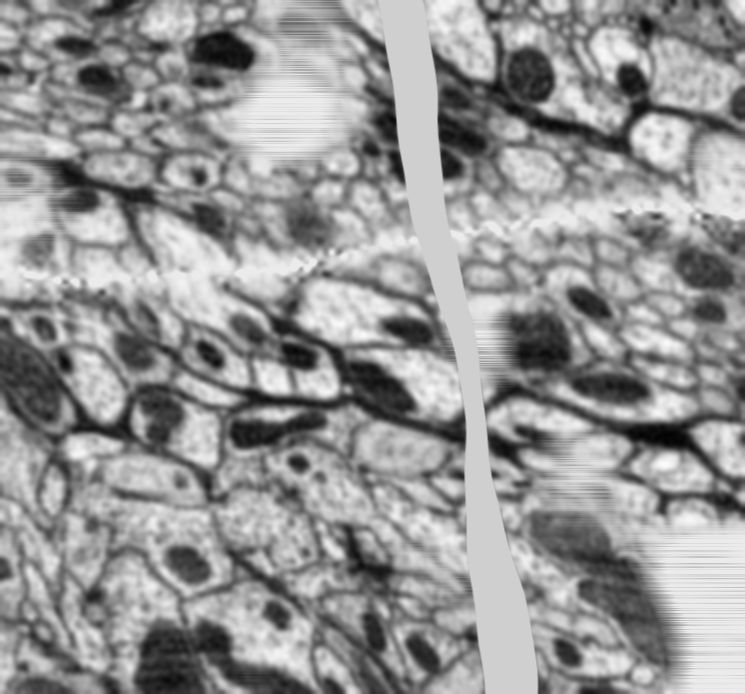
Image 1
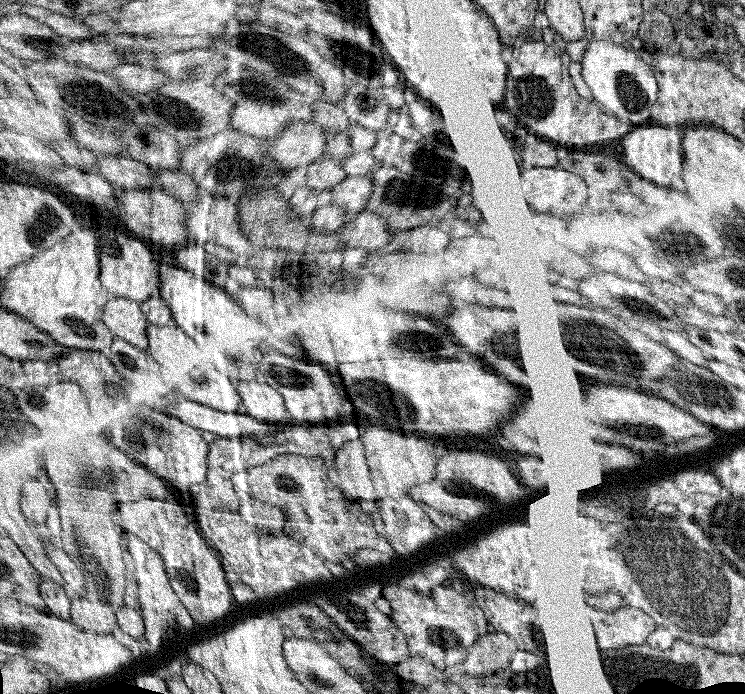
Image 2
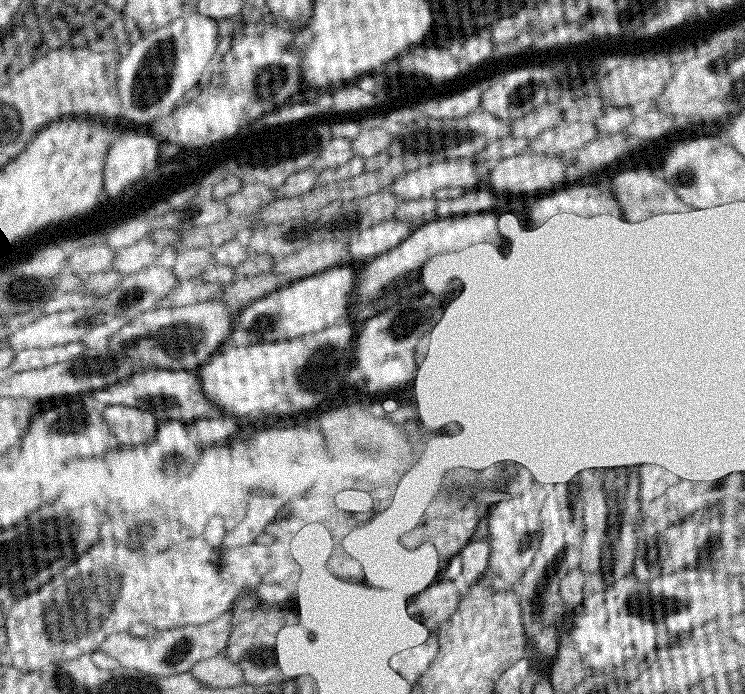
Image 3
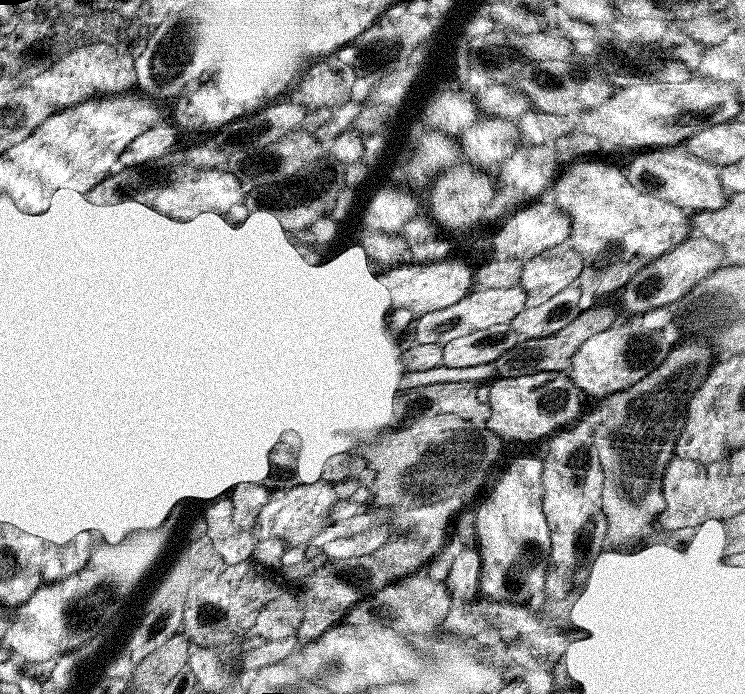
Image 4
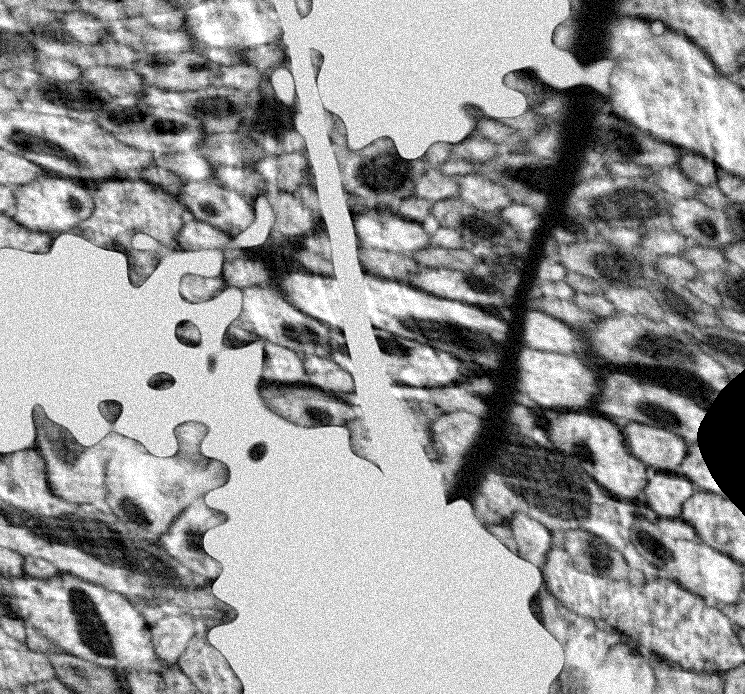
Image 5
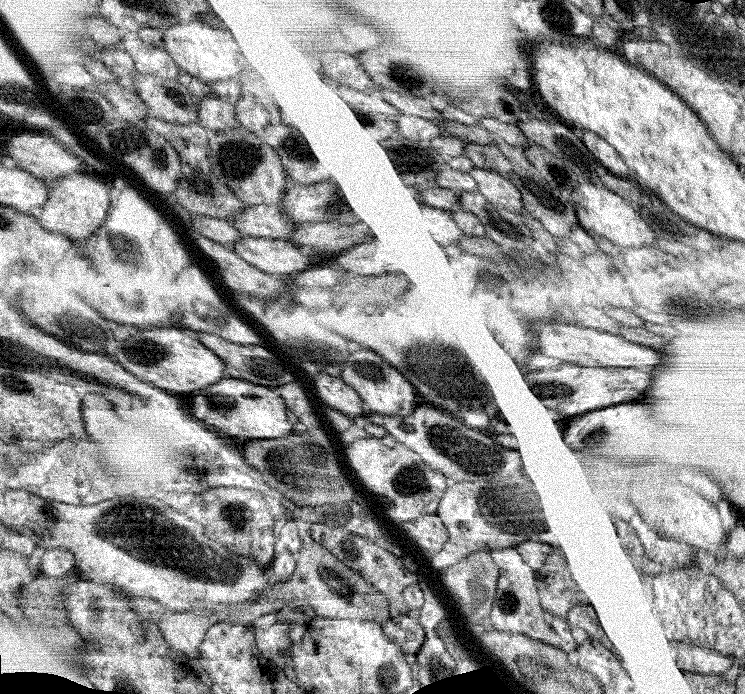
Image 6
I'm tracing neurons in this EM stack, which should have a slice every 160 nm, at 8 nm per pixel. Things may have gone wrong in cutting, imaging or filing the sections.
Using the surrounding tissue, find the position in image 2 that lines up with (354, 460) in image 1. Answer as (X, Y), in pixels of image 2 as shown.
(350, 480)

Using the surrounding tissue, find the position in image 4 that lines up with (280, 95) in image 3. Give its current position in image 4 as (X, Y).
(282, 85)

